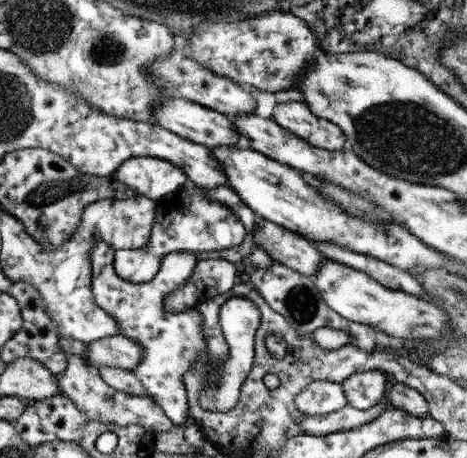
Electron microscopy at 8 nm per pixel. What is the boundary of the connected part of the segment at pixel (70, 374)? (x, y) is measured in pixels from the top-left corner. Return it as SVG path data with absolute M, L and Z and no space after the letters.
M68 354L66 361L63 371L56 375L61 389L60 394L71 399L88 419L96 420L96 423L112 423L112 425L120 425L120 427L141 425L141 427L154 433L166 433L172 427L180 427L180 425L174 425L169 416L166 416L165 412L162 411L162 408L153 402L152 397L130 395L110 386L101 379L99 370L93 365L88 365L85 359L79 355Z

